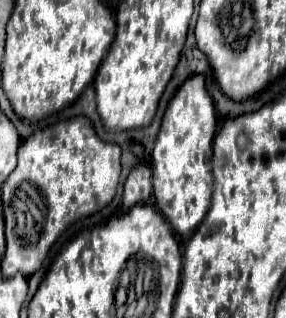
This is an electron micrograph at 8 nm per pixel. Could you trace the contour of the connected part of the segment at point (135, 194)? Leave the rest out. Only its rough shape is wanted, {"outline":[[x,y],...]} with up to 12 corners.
{"outline":[[137,164],[123,186],[123,208],[151,194],[151,168]]}

